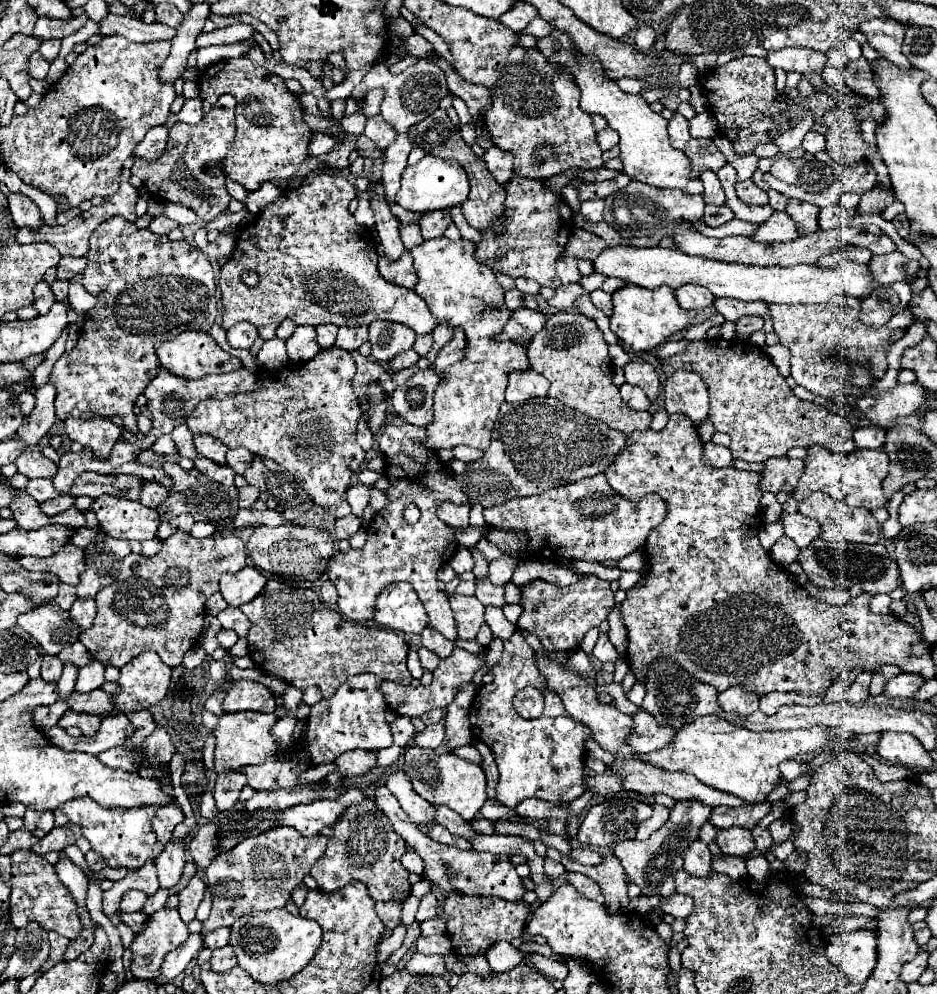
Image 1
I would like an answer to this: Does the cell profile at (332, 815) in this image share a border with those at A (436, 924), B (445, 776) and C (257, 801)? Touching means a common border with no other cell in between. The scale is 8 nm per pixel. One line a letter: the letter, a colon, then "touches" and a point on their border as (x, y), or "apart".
A: apart
B: apart
C: touches (309, 802)

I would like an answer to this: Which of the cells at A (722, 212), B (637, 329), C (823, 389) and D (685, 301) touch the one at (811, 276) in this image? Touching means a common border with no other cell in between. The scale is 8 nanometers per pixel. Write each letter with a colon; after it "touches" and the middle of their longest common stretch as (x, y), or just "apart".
A: apart
B: touches (650, 288)
C: touches (815, 303)
D: touches (700, 286)

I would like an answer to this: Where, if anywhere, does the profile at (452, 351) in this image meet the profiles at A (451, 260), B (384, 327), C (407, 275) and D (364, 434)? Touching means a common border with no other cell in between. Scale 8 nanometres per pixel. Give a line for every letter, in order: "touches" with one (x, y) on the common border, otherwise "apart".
A: touches (465, 349)
B: apart
C: apart
D: apart

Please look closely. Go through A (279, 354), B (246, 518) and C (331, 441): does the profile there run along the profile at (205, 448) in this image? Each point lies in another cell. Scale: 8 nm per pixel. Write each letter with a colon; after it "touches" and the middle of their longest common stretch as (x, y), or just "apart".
A: apart
B: apart
C: touches (213, 436)

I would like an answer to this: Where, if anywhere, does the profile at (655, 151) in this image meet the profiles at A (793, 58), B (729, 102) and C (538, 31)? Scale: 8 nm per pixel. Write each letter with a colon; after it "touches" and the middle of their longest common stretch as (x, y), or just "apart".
A: apart
B: apart
C: touches (546, 35)

